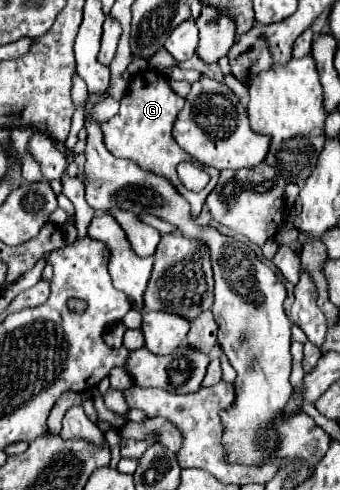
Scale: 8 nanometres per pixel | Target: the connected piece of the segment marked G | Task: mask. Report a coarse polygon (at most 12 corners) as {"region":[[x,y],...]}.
{"region":[[164,75],[130,81],[102,123],[106,149],[170,179],[196,217],[218,183],[188,191],[176,165],[190,155],[172,125],[184,107]]}

